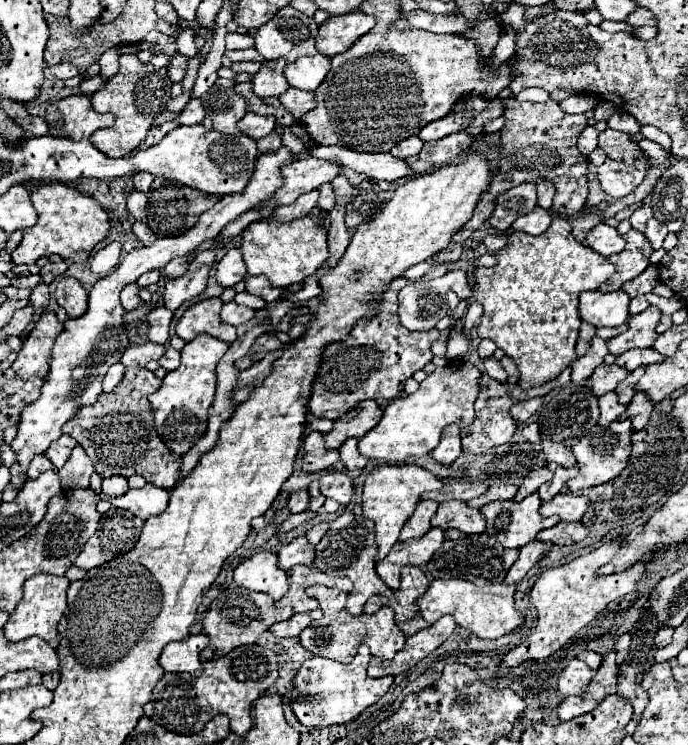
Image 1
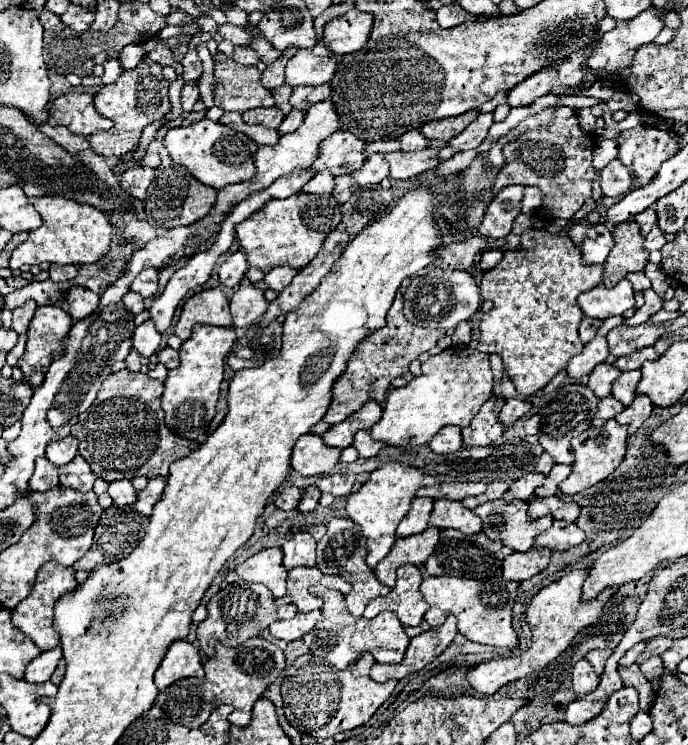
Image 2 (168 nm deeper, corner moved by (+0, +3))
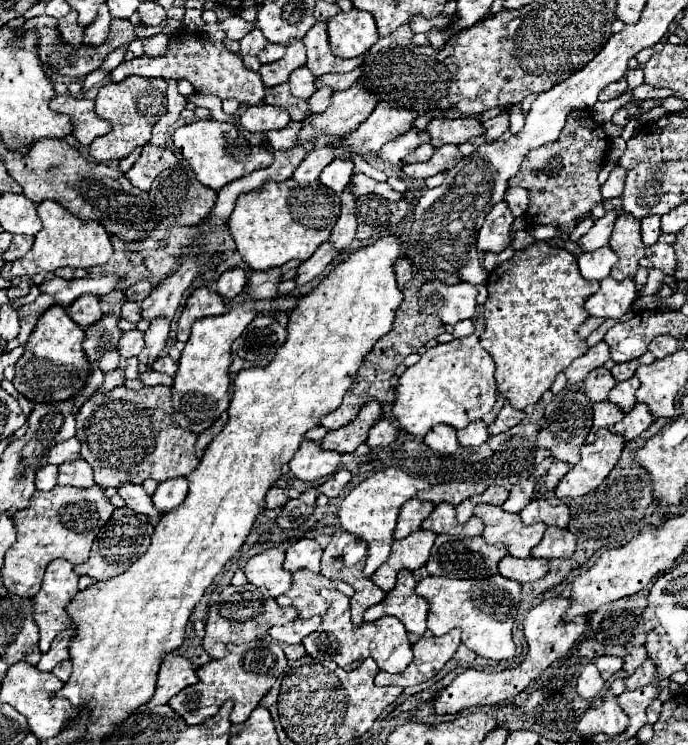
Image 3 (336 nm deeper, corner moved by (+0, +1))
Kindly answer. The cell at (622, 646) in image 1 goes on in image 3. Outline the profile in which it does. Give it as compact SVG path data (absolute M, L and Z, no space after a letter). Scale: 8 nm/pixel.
M641 646L641 648L633 648L623 660L625 660L625 668L623 668L623 670L625 670L627 674L633 674L633 672L647 660L647 650L645 650L643 646Z

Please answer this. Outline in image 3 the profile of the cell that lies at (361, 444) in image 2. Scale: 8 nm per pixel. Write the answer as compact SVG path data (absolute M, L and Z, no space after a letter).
M383 418L383 420L379 420L379 422L369 430L367 444L369 444L371 448L375 448L375 446L389 446L391 442L397 440L399 434L401 434L401 432L399 432L399 428L393 424L393 420Z

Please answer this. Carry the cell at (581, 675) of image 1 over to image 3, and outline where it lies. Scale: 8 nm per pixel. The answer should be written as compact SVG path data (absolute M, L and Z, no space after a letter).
M587 664L579 676L579 682L577 682L579 696L587 698L587 700L595 700L603 692L603 686L605 686L605 680L601 678L597 666Z

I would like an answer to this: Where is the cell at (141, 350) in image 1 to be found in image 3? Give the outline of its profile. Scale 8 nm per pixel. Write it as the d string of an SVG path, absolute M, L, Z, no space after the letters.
M121 360L121 364L119 364L117 370L105 374L105 380L103 380L103 384L95 390L95 394L97 394L97 392L109 392L109 390L121 386L121 384L123 384L123 378L125 378L125 360Z

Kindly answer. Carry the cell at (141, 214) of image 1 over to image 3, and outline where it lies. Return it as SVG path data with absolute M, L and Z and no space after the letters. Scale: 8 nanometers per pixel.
M147 144L133 164L133 168L125 174L131 184L139 190L149 190L153 180L169 166L177 164L179 156L171 148L161 148L161 146L151 146Z

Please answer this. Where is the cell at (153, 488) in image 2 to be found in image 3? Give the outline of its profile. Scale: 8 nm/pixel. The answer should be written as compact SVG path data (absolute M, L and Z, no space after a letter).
M171 478L157 486L153 494L153 504L157 504L157 510L169 512L171 508L179 506L187 496L187 478Z

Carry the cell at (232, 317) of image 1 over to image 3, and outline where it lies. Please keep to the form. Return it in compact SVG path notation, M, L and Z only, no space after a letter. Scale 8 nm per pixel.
M271 268L269 272L253 272L251 284L245 288L255 300L271 300L277 296L277 284L281 282L281 268Z

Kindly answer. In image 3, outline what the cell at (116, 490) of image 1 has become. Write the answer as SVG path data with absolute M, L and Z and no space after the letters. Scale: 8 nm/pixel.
M125 484L119 488L119 496L125 500L127 508L145 514L145 516L161 516L161 512L157 512L157 508L153 506L151 496L143 490L143 486L133 486L133 484Z

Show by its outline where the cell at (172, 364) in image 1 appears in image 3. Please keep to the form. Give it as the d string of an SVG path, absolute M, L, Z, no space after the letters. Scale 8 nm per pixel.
M161 356L151 368L153 368L155 372L163 372L163 374L167 374L167 376L175 376L175 372L177 372L177 364L175 364L169 356Z

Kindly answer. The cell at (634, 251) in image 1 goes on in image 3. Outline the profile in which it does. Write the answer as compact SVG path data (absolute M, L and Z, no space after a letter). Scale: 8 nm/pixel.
M619 214L609 240L609 248L619 256L619 262L611 268L611 278L623 280L625 276L635 276L639 270L639 260L645 256L641 222L631 214Z

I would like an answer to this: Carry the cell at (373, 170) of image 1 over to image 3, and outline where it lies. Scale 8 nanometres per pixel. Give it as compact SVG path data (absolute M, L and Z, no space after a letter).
M447 144L447 146L437 148L437 152L433 154L433 158L429 162L405 164L401 170L409 178L429 178L439 172L447 172L447 170L455 168L461 160L463 160L463 154L459 152L459 148L453 144Z

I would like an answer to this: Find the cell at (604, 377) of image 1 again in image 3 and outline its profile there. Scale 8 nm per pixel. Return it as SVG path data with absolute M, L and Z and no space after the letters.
M599 366L597 370L589 372L589 376L585 378L583 382L583 390L585 390L585 396L591 400L591 402L603 402L607 400L607 394L609 390L615 386L613 382L613 376L607 368Z

